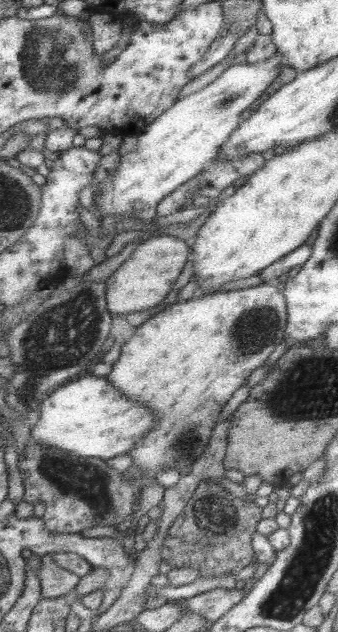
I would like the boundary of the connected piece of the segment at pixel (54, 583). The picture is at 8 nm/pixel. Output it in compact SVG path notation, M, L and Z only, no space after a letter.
M54 553L44 554L38 561L42 563L42 573L39 575L42 582L42 599L69 596L83 580L78 574L56 564Z

